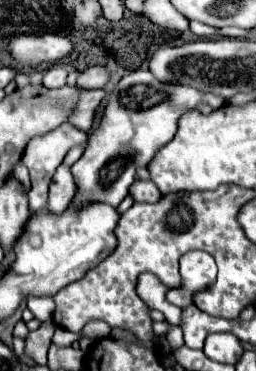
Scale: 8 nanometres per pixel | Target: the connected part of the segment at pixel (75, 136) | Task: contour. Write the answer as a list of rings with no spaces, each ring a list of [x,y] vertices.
[[[72,124],[58,126],[56,130],[32,138],[22,156],[22,164],[30,172],[32,190],[30,190],[30,210],[40,212],[46,206],[48,182],[54,176],[56,168],[62,164],[66,152],[74,146],[86,146],[88,134],[78,130]]]

